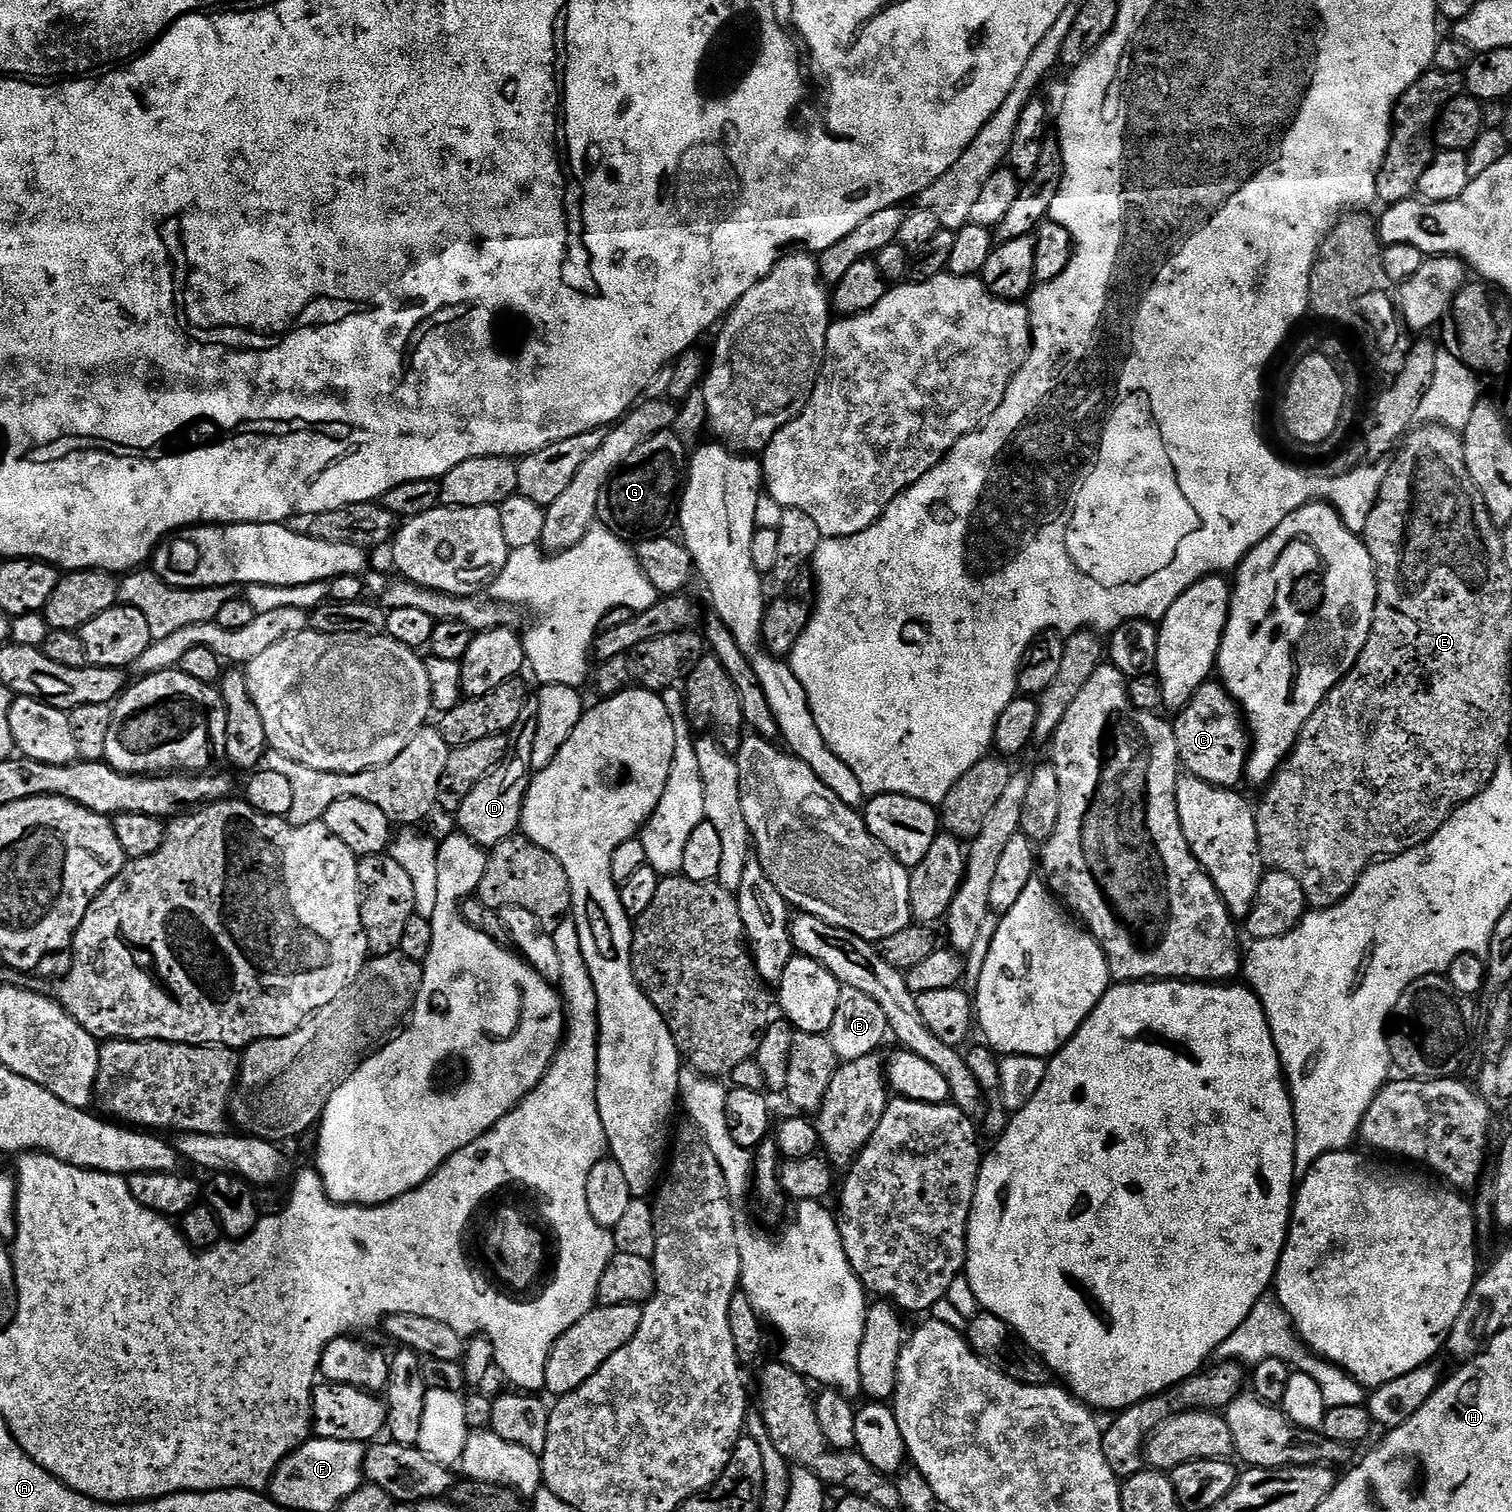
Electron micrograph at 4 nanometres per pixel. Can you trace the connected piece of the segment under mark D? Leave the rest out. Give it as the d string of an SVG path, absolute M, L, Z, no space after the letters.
M530 698L518 717L518 722L514 722L512 727L510 754L504 757L504 761L490 775L482 778L482 782L478 782L470 794L466 794L466 802L462 802L462 806L454 813L454 820L460 827L457 829L485 850L491 850L498 842L517 835L528 784L534 775L530 754L534 750L534 734L537 731L538 702Z

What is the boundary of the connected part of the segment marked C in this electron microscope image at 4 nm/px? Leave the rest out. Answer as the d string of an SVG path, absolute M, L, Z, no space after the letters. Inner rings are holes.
M1209 682L1194 694L1191 702L1185 708L1175 713L1176 720L1172 724L1174 738L1178 742L1178 754L1183 771L1189 776L1198 778L1215 788L1239 789L1248 771L1248 753L1250 751L1250 733L1246 727L1244 714L1236 699L1229 694L1228 689L1220 682Z

